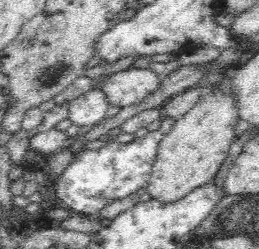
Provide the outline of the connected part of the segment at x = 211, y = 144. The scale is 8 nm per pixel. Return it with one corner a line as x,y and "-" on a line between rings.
214,88
202,94
198,103
174,122
172,129
162,138
158,146
146,187
152,199
163,203
180,201
194,189
204,187
206,183
213,181
222,163
228,159
230,145
236,137
234,126
238,123
238,119
240,119
238,102
231,89
224,93

